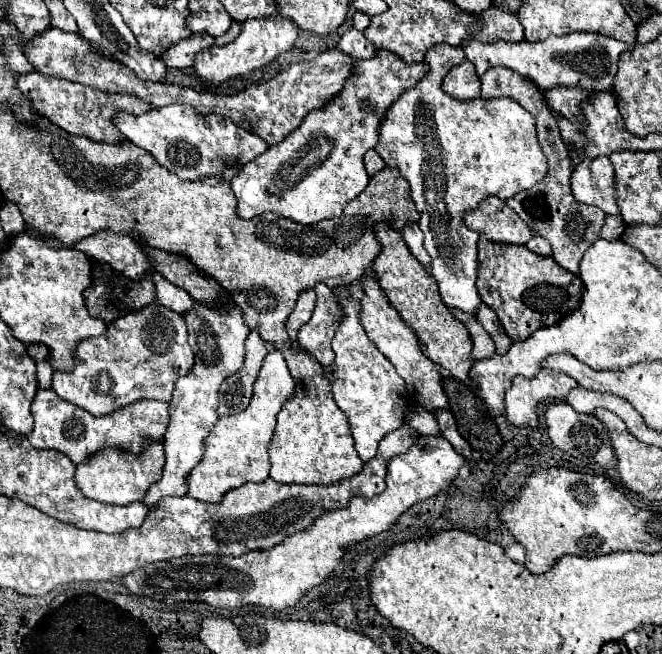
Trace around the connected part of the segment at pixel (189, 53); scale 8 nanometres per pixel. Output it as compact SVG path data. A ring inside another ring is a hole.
M233 21L229 31L221 37L211 37L211 35L191 35L189 39L173 45L167 53L165 53L165 61L169 67L189 67L189 63L193 61L193 55L205 47L213 47L213 45L227 45L231 43L241 31L241 23Z

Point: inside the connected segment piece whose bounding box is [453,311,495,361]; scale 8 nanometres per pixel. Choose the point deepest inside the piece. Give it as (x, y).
(482, 346)

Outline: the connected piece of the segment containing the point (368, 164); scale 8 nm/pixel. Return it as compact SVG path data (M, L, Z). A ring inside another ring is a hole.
M369 149L367 153L365 153L365 169L367 169L367 173L369 175L375 175L377 171L381 171L385 167L385 163L383 163L383 159L377 155L377 151L375 149Z

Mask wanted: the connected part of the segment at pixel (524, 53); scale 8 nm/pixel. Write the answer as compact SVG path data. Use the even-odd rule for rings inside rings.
M569 33L561 37L549 37L537 43L481 43L477 39L469 39L463 43L463 51L467 59L475 65L477 75L481 77L485 69L495 65L505 65L531 79L539 89L547 91L555 85L581 87L587 91L603 91L613 87L613 79L617 73L619 55L631 51L635 45L627 45L623 41L599 35L599 33Z

